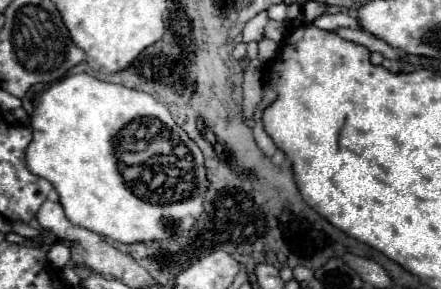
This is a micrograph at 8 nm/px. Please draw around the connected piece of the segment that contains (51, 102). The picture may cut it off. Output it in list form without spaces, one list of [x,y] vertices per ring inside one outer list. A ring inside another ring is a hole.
[[[71,73],[65,75],[63,79],[51,83],[45,91],[37,93],[33,97],[33,111],[31,111],[31,129],[33,129],[33,139],[27,147],[27,169],[33,175],[39,175],[47,179],[55,191],[59,193],[59,203],[67,215],[67,219],[79,227],[85,227],[93,233],[99,233],[103,237],[111,237],[119,243],[137,243],[137,241],[163,241],[173,235],[173,231],[183,229],[183,235],[191,229],[191,225],[197,221],[197,217],[203,213],[203,193],[207,193],[207,177],[203,169],[203,153],[201,149],[179,129],[179,125],[173,121],[171,113],[163,103],[153,99],[147,93],[127,89],[123,85],[115,83],[105,83],[97,77],[91,77],[87,73]]]

